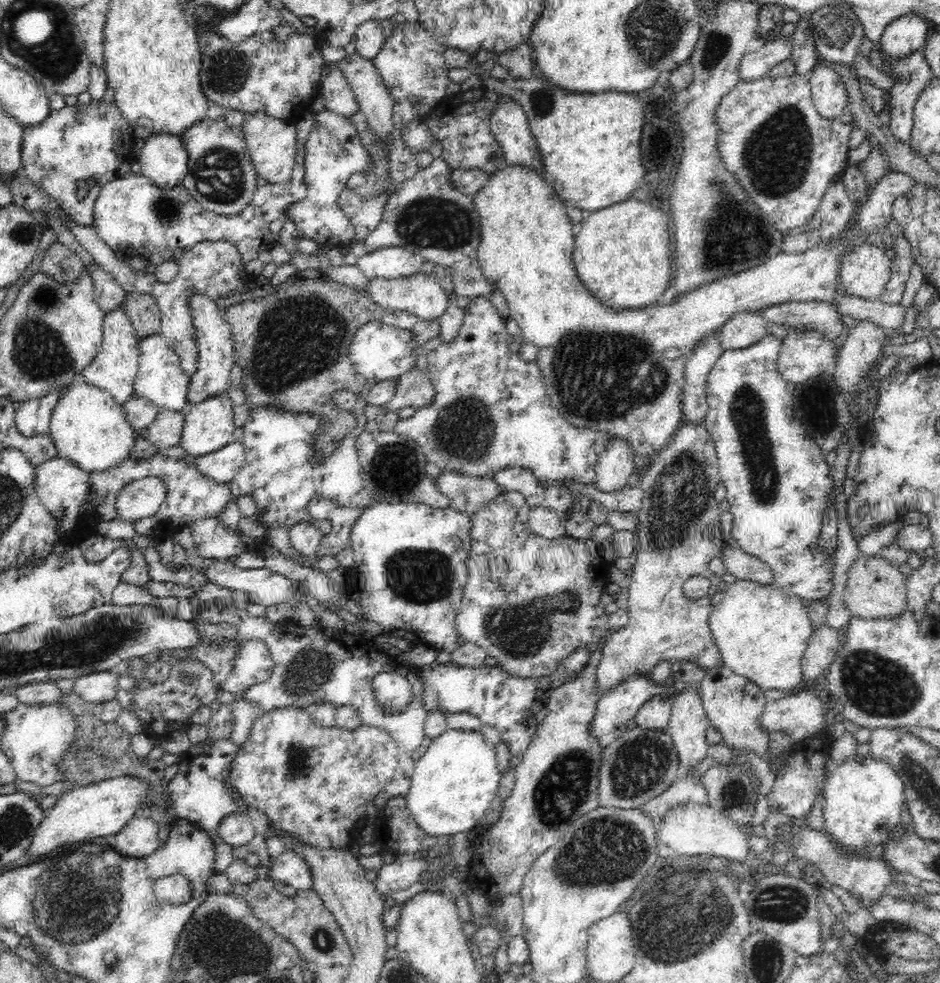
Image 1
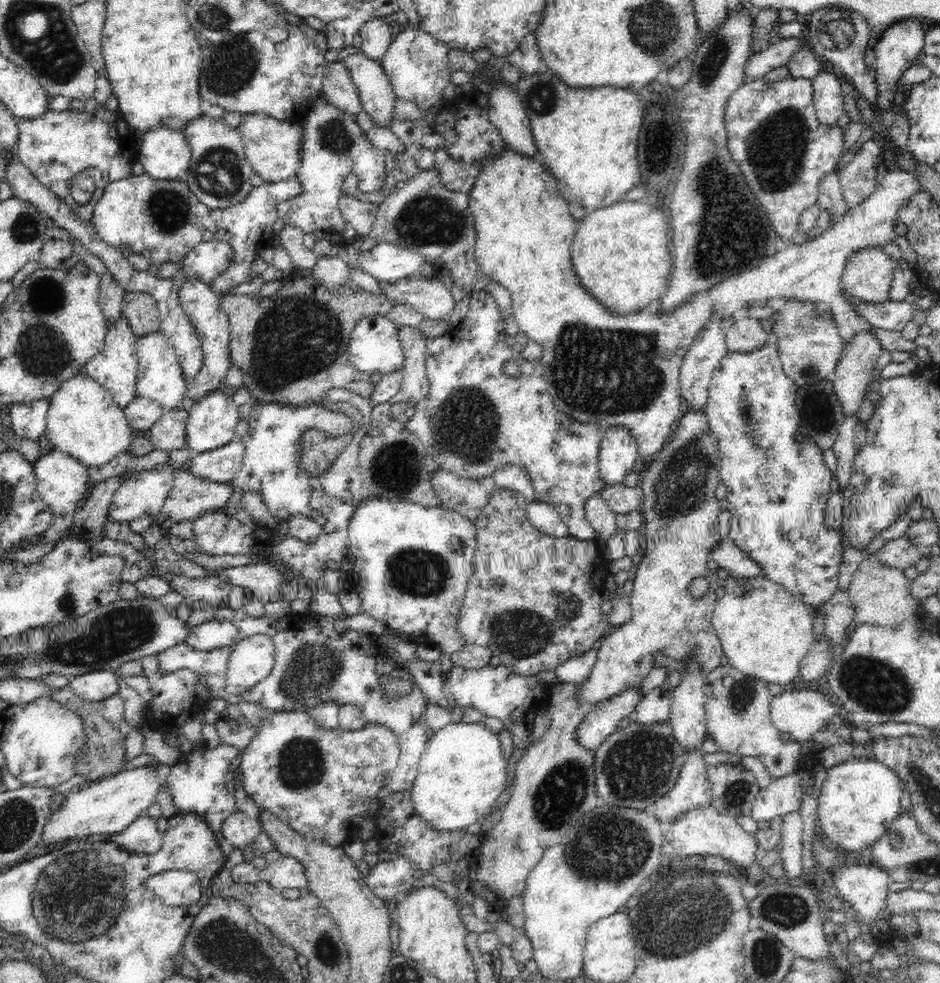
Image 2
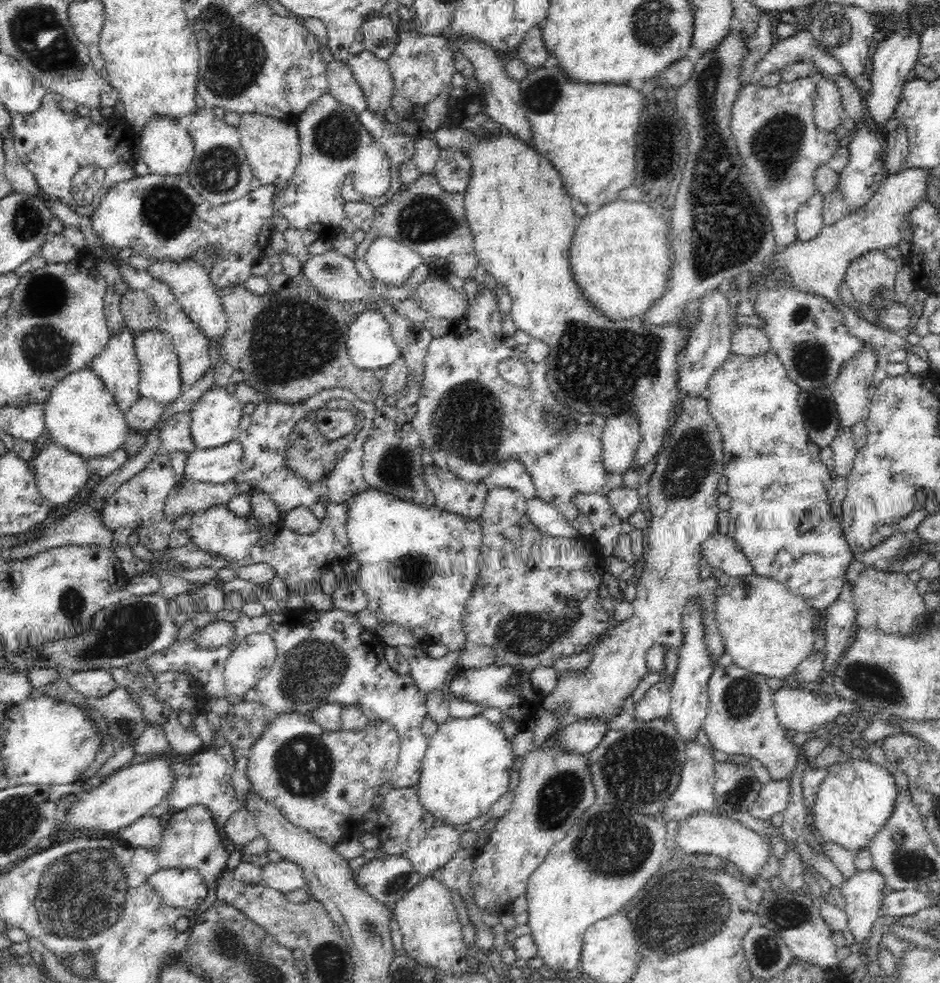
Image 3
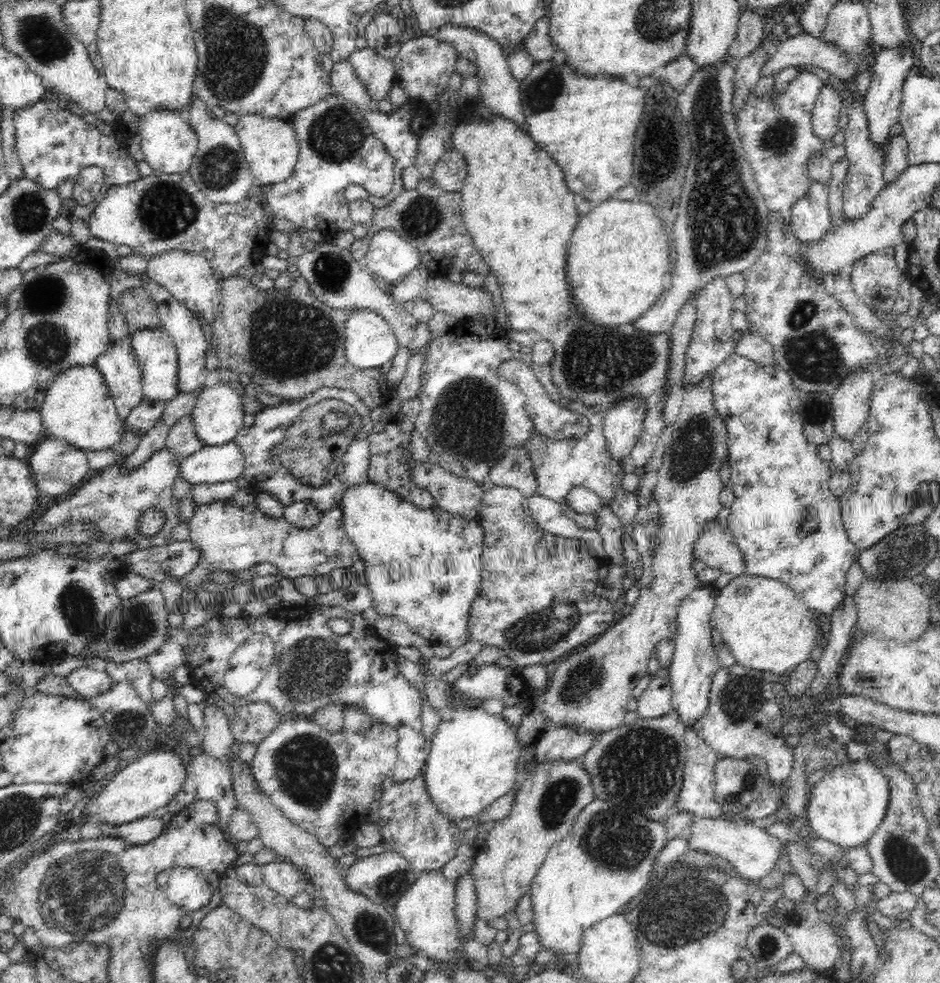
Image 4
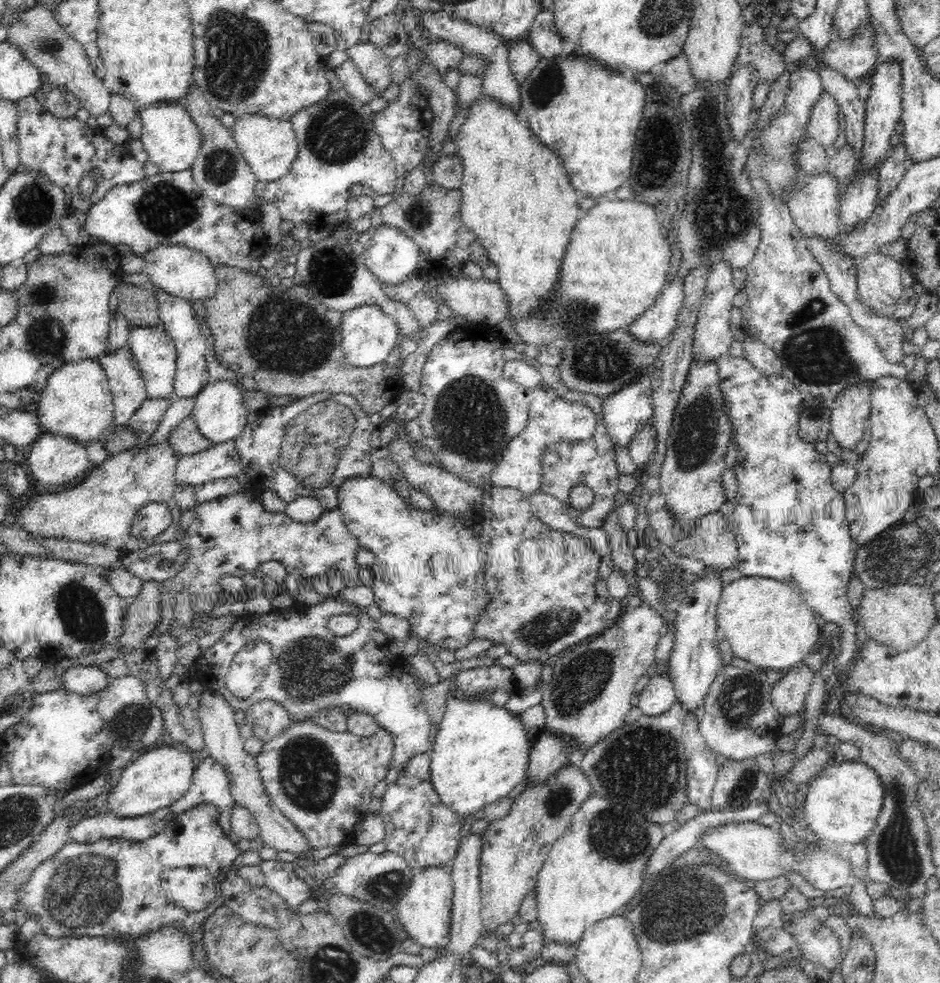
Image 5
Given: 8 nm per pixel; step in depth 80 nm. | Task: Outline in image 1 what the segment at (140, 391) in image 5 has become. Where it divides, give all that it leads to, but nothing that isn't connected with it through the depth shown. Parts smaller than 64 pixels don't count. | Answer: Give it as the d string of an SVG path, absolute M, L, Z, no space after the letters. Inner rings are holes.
M121 306L108 312L108 314L104 314L102 330L103 338L98 354L82 373L88 384L110 393L113 399L122 405L134 395L133 386L139 369L139 338L136 336L131 320L121 309Z

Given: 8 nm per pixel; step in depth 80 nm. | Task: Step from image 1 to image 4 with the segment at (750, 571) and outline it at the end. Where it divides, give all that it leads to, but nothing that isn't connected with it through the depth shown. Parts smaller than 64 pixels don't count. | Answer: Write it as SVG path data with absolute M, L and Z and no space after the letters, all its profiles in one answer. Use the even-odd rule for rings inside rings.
M716 519L708 526L694 541L694 558L703 561L705 567L720 569L735 577L744 575L744 556L726 525Z

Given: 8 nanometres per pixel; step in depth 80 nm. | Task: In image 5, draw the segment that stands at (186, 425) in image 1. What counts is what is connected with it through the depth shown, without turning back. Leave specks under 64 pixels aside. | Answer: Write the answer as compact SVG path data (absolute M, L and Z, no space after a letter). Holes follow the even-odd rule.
M219 380L214 384L205 384L204 388L195 396L191 417L196 421L198 430L211 444L217 445L230 440L235 440L248 424L242 387L234 381Z

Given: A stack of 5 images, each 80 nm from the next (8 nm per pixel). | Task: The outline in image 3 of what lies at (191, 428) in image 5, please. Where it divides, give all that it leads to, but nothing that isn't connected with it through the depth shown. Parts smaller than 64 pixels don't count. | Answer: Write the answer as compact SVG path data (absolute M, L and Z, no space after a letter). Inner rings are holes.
M180 412L166 418L162 430L160 430L161 452L185 452L196 450L196 445L190 435L190 413Z

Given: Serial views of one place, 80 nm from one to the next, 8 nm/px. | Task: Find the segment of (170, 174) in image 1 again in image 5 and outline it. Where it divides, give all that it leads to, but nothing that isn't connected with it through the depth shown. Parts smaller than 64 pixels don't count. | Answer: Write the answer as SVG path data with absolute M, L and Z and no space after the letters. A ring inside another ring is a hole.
M162 101L141 110L140 116L142 122L140 140L144 144L146 153L148 153L148 160L158 167L158 172L182 172L182 170L190 169L201 150L203 141L200 128L192 121L191 114L186 110L184 102Z

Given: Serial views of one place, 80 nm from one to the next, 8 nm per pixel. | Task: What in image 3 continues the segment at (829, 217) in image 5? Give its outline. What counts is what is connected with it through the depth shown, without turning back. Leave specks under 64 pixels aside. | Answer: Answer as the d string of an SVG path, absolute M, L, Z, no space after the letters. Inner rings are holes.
M816 191L796 213L796 241L808 242L820 234L824 228L824 197L820 191Z

